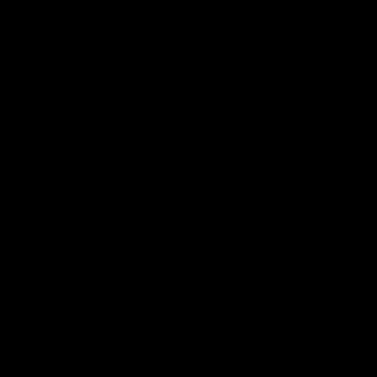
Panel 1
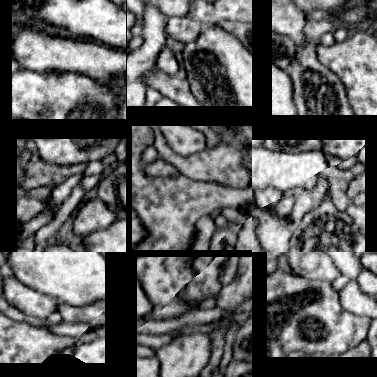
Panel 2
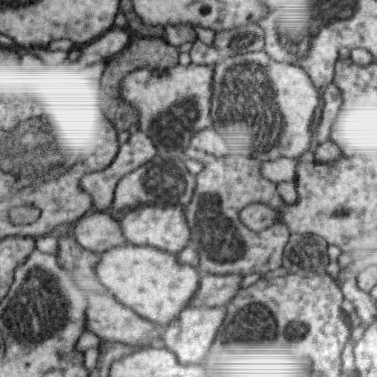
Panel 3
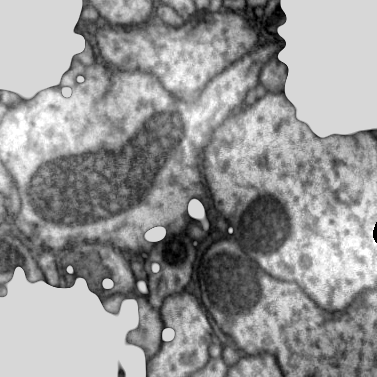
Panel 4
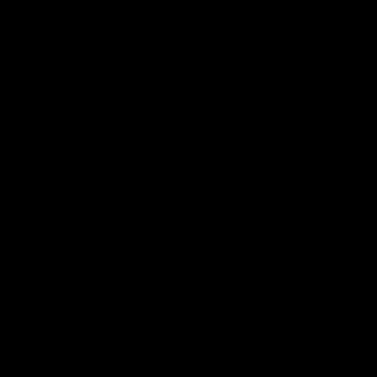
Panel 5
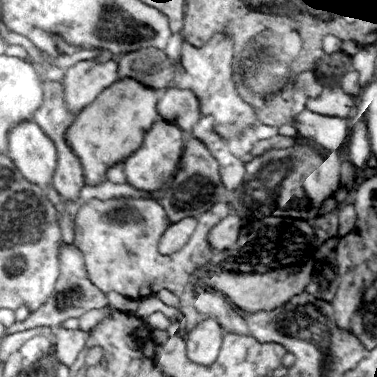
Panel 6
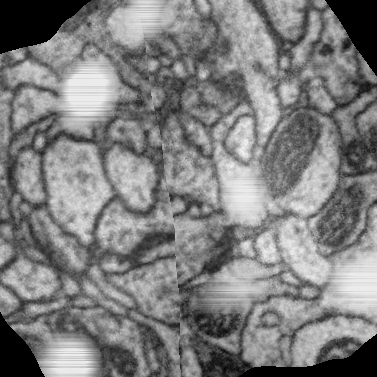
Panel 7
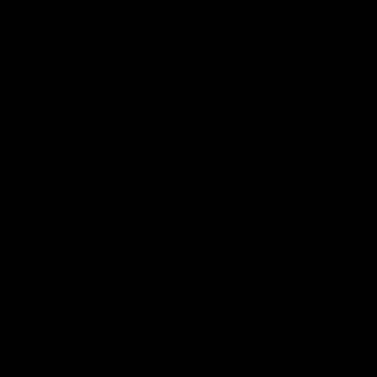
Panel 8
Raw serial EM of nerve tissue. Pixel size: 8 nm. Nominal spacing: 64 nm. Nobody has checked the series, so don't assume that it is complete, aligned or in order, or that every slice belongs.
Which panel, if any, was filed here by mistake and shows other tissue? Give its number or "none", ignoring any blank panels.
4

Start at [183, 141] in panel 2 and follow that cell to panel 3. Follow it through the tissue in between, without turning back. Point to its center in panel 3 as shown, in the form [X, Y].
[207, 141]

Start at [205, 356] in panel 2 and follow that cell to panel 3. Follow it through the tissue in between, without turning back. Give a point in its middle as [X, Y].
[191, 337]

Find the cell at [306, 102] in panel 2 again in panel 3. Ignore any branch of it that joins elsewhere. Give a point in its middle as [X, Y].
[330, 15]

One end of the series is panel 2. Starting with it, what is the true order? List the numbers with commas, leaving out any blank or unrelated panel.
2, 7, 6, 3

